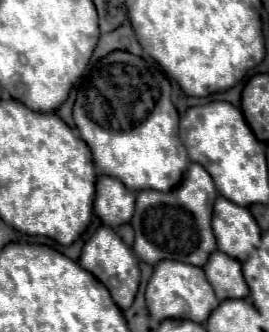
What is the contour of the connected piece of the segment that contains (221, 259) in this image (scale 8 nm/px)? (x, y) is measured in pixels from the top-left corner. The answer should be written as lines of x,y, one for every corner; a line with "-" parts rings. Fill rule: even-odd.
213,251
203,269
219,301
245,299
249,295
249,287
241,275
241,263
223,251

